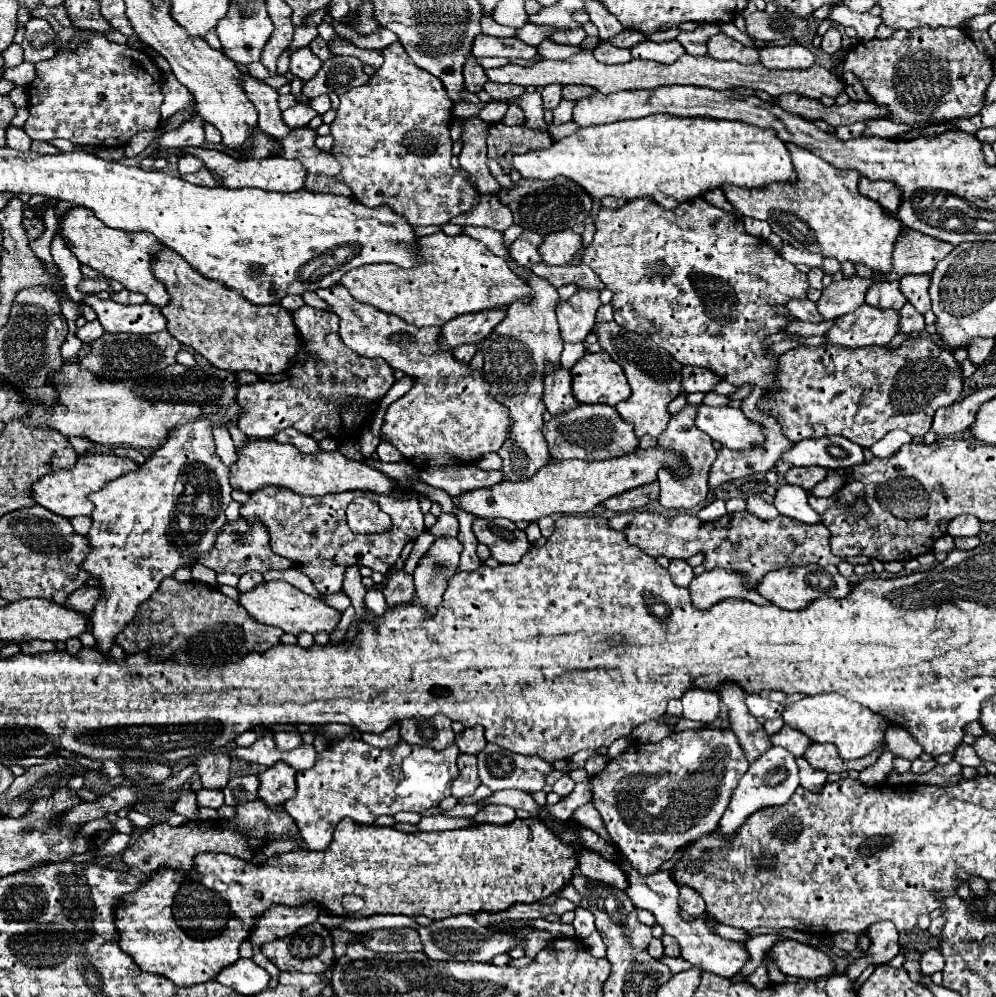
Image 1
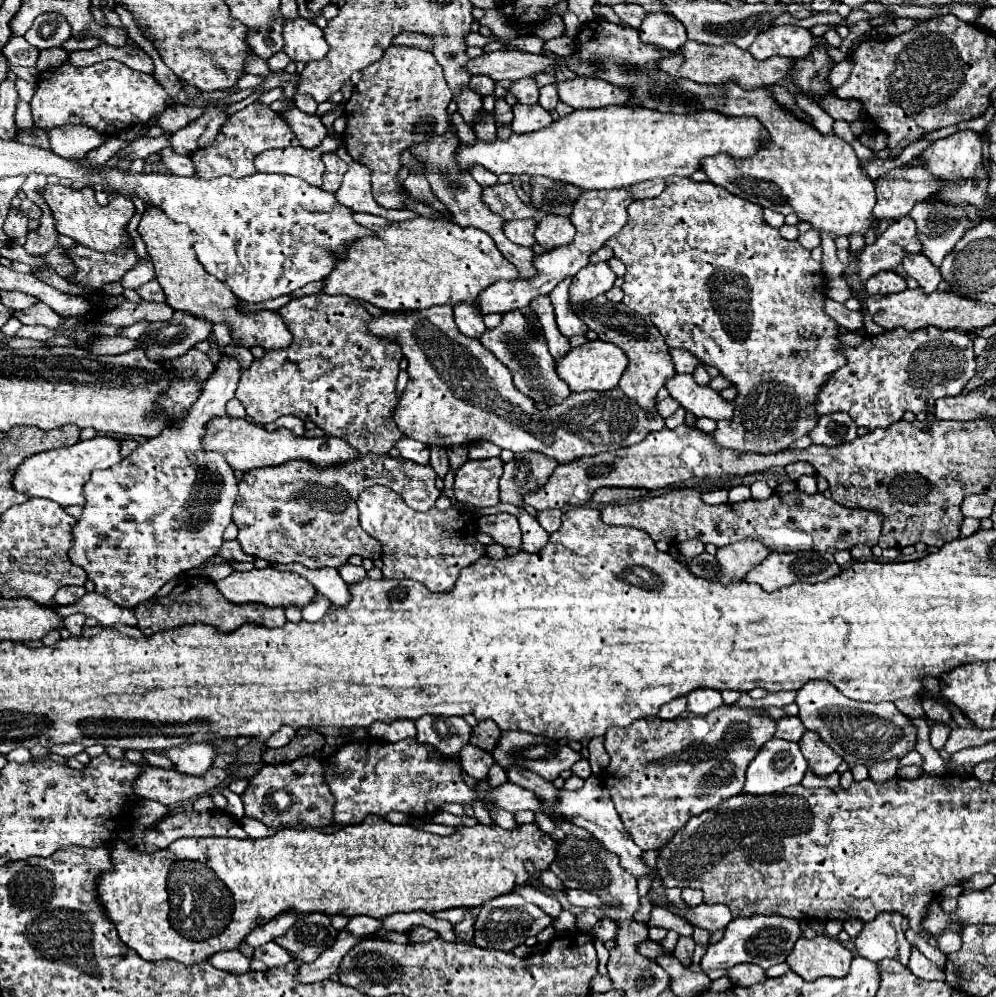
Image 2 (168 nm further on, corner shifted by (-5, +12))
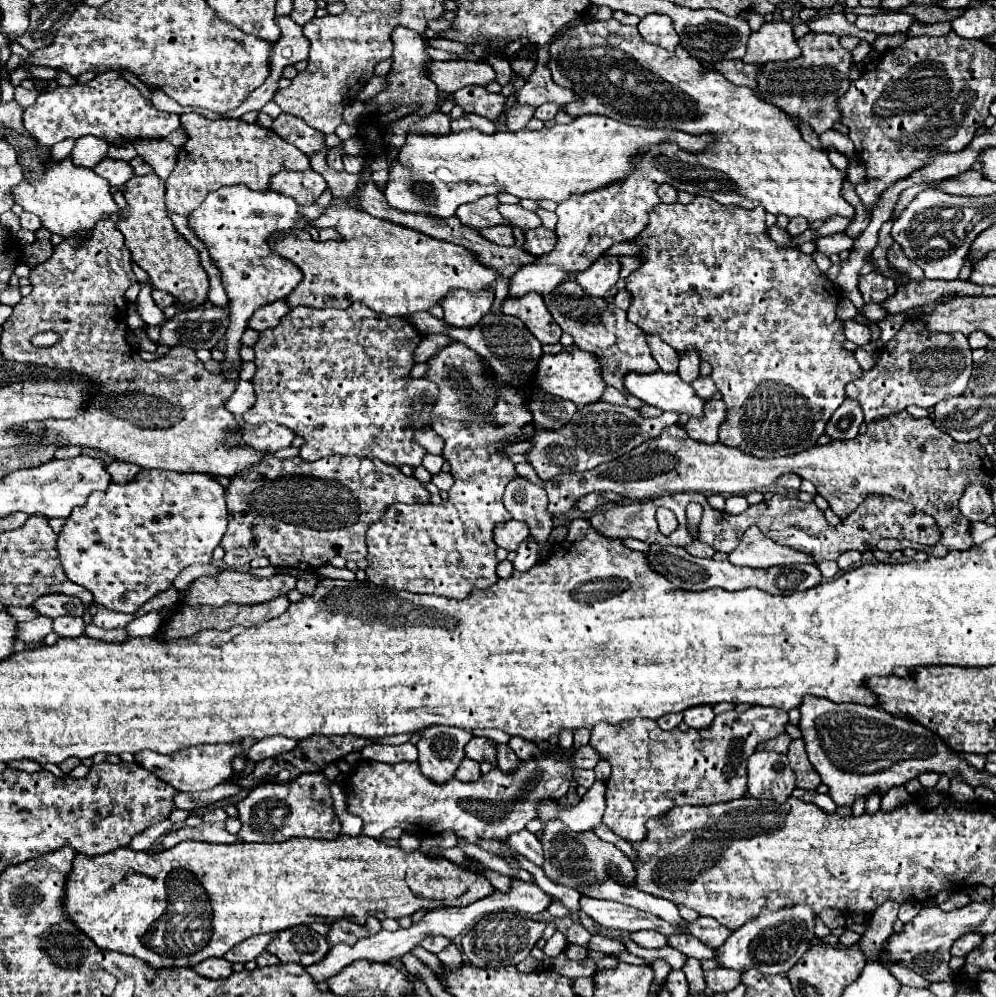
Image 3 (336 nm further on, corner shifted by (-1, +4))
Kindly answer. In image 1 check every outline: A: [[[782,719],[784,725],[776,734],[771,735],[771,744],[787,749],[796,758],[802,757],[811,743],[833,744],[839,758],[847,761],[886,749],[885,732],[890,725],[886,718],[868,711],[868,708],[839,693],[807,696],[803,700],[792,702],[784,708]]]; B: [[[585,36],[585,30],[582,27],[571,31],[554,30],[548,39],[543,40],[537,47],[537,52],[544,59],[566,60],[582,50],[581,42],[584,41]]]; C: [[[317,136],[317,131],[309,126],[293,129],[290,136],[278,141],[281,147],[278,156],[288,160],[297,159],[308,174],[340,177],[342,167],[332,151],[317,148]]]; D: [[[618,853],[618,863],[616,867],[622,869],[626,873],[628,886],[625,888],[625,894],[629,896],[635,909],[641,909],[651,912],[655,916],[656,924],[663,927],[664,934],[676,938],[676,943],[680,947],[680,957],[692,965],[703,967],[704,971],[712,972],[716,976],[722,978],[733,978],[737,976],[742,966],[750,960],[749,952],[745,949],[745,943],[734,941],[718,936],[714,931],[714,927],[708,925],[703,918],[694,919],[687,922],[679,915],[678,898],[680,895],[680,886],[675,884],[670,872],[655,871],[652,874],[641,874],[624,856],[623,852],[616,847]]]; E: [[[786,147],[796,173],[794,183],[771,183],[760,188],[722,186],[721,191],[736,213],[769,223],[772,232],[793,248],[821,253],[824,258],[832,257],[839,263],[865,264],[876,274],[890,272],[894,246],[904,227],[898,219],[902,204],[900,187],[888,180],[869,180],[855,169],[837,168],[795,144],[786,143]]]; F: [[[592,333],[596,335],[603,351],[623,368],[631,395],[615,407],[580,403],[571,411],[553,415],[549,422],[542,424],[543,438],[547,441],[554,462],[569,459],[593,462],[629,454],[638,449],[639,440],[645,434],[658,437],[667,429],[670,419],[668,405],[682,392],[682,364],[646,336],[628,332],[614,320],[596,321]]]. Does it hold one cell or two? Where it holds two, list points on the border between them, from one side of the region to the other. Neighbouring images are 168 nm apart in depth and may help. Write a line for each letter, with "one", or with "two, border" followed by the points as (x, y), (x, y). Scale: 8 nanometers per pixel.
A: two, border (784, 724), (786, 723), (802, 731), (812, 742)
B: two, border (548, 39), (556, 43), (580, 46)
C: one
D: one
E: two, border (862, 177), (857, 185), (858, 191), (877, 202), (888, 215), (897, 218)
F: two, border (615, 407), (616, 411), (627, 422), (632, 424), (634, 433), (639, 439)

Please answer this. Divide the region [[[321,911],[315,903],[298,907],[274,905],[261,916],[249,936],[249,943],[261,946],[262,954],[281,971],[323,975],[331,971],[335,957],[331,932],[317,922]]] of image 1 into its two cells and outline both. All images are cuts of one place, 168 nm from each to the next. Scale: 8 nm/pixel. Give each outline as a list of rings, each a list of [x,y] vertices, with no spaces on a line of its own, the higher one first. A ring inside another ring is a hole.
[[[315,903],[298,907],[274,905],[261,916],[249,936],[249,943],[253,946],[263,946],[291,936],[306,924],[316,922],[321,911]]]
[[[316,921],[299,928],[299,931],[294,932],[291,936],[261,946],[260,950],[281,971],[323,975],[323,973],[331,971],[334,966],[333,943],[331,932]]]

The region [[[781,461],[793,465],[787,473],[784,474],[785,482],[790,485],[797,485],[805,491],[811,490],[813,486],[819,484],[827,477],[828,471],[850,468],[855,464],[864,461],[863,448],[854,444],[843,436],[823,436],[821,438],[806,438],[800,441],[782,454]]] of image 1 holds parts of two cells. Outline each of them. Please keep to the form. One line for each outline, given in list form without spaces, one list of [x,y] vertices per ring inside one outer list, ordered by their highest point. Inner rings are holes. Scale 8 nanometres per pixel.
[[[843,436],[806,438],[782,454],[781,461],[798,467],[820,466],[828,471],[850,468],[864,461],[863,448]]]
[[[793,465],[784,476],[787,484],[797,485],[809,491],[813,486],[825,480],[827,474],[828,470],[820,466],[798,467]]]

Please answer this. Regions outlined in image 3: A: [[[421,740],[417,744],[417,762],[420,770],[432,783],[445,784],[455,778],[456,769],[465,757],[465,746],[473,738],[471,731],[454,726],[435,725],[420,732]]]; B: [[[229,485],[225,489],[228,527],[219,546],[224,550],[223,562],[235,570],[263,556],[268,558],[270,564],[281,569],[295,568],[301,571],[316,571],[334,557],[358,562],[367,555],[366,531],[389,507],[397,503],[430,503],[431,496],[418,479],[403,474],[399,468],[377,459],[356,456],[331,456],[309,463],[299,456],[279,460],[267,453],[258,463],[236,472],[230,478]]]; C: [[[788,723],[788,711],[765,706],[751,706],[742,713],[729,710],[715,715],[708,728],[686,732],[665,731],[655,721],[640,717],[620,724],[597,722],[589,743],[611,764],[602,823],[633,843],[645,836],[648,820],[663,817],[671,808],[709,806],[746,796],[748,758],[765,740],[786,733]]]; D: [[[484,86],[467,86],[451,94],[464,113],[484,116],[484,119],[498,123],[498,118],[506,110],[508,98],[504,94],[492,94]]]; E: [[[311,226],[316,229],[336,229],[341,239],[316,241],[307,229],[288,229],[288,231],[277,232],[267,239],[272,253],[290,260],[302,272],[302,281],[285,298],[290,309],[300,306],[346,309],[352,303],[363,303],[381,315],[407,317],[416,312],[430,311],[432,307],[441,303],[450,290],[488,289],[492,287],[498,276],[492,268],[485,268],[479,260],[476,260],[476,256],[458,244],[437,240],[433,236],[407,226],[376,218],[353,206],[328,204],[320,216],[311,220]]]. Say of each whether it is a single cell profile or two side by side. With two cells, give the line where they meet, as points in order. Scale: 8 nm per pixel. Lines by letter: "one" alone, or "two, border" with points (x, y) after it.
A: one
B: one
C: one
D: one
E: one

